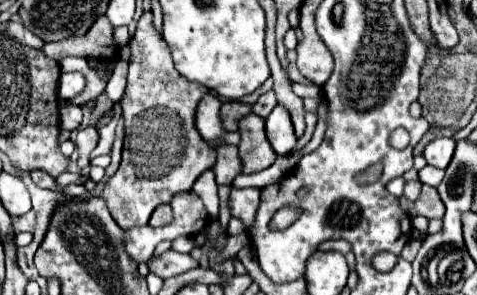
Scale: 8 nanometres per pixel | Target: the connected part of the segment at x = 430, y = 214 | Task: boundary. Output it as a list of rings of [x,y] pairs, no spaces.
[[[423,185],[421,195],[415,201],[411,215],[413,217],[415,215],[423,215],[427,219],[433,219],[433,217],[443,217],[443,213],[445,213],[445,205],[443,205],[437,189],[435,187],[429,187],[429,185]]]

